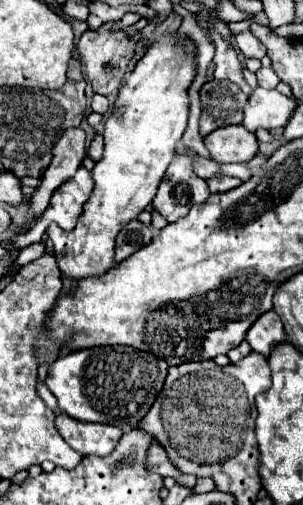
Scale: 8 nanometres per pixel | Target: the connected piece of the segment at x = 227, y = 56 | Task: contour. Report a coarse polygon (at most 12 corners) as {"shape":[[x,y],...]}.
{"shape":[[215,31],[215,79],[237,83],[245,95],[251,87],[241,75],[241,57]]}

